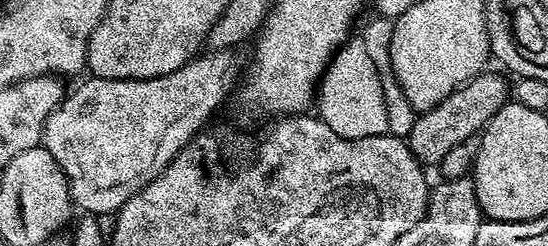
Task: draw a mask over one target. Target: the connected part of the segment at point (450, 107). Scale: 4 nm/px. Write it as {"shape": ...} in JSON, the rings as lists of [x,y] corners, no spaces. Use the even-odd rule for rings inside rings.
{"shape":[[[485,71],[476,77],[471,77],[459,89],[446,95],[438,107],[430,107],[424,113],[419,114],[416,122],[406,132],[406,140],[410,151],[420,160],[425,167],[439,166],[446,154],[458,147],[458,143],[466,143],[473,140],[488,124],[489,119],[501,109],[509,100],[510,85],[503,81],[496,73]]]}

